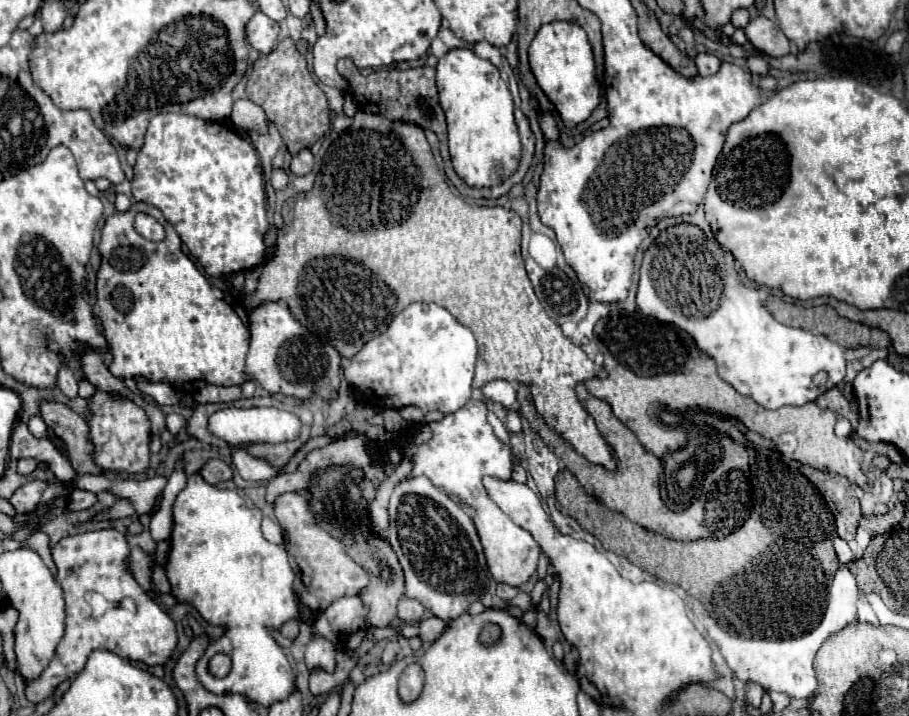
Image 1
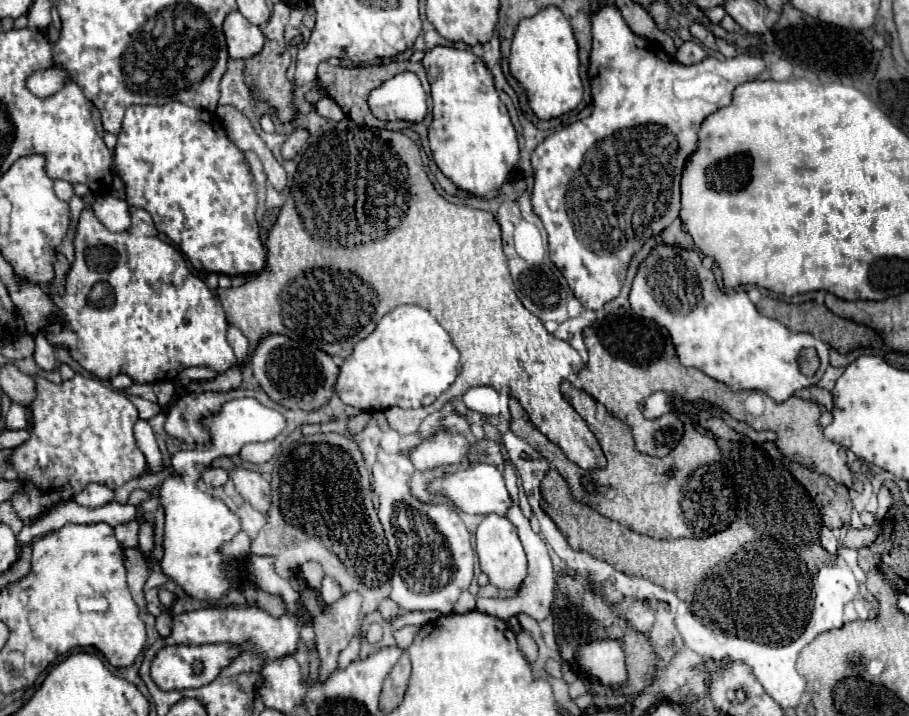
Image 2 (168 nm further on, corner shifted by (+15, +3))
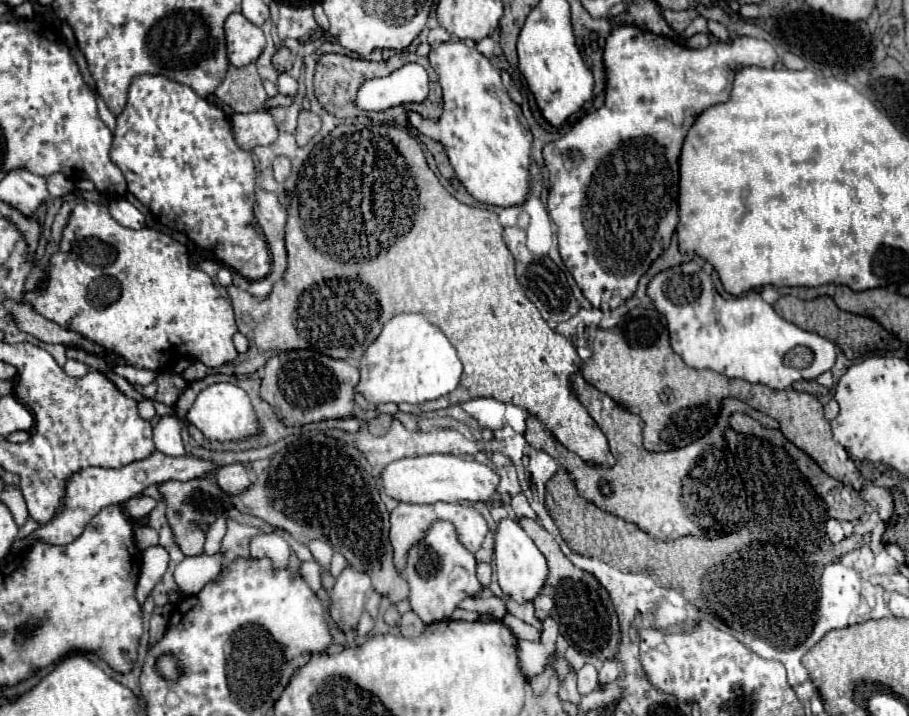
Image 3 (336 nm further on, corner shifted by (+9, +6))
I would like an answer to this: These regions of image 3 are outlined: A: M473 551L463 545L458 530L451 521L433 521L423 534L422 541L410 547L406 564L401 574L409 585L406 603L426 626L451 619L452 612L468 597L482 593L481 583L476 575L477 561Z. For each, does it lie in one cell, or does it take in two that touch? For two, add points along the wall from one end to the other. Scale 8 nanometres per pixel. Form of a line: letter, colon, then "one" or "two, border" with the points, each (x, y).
A: one

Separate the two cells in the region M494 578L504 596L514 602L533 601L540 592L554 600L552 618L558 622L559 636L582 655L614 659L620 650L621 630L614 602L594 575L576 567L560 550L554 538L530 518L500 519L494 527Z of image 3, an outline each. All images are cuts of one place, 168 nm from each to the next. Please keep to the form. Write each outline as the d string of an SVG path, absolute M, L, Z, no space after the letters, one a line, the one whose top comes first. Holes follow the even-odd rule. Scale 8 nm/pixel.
M500 519L494 527L494 554L493 567L494 578L498 580L504 596L511 598L514 602L525 603L533 601L547 581L548 564L542 552L538 550L534 540L526 533L520 525L519 520Z
M521 518L519 523L546 558L548 576L542 593L554 600L551 616L558 622L559 636L564 637L566 642L582 655L596 657L603 661L614 659L620 650L621 630L614 602L610 599L608 591L594 575L576 567L564 555L556 540L541 527L539 521Z

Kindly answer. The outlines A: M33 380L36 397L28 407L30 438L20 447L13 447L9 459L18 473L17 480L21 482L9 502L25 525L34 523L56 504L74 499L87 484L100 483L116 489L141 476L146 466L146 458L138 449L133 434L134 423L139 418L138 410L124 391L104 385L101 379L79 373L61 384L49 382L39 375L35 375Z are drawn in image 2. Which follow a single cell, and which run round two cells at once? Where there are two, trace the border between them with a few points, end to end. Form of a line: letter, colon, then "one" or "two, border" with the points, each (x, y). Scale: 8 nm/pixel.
A: one

